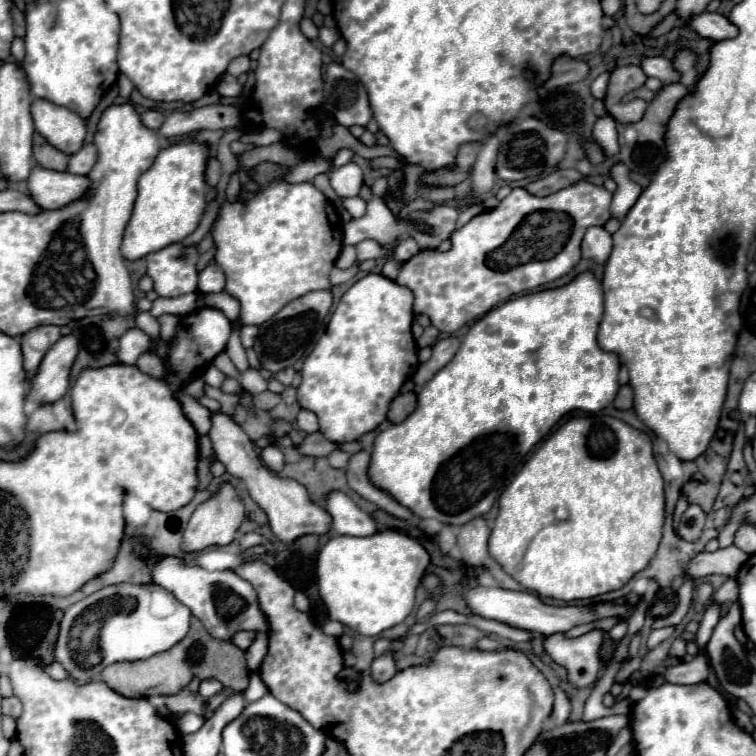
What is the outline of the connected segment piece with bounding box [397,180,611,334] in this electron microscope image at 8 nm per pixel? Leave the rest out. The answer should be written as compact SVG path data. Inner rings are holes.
M579 180L567 188L561 188L549 196L535 196L531 192L527 192L525 188L513 188L511 194L507 198L503 198L499 202L499 206L477 214L475 218L471 218L463 228L451 232L449 240L451 240L451 248L447 252L441 252L437 248L421 248L419 254L411 256L409 260L405 260L399 268L399 276L397 282L401 286L407 286L413 294L415 294L415 304L413 310L415 314L425 314L431 318L431 324L439 330L439 332L455 332L459 330L463 324L479 318L481 314L489 312L493 306L509 300L513 294L519 294L523 290L531 290L537 288L541 284L553 282L557 278L561 278L563 274L567 274L581 258L581 238L585 234L585 230L589 226L603 226L611 212L609 212L609 204L611 204L611 194L601 188L595 186L587 180ZM531 212L543 212L543 232L539 234L541 238L537 240L537 248L535 246L517 246L517 248L509 248L505 246L505 242L509 240L509 236L517 230L517 226L527 218L527 214ZM497 250L501 252L523 252L523 254L531 254L531 256L501 256L497 254Z

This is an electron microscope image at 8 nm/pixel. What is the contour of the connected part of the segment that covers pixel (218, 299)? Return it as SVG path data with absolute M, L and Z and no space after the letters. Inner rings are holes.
M225 292L207 294L205 304L211 306L211 308L219 308L229 320L235 320L239 316L239 302L235 298L231 298L231 296L227 296Z

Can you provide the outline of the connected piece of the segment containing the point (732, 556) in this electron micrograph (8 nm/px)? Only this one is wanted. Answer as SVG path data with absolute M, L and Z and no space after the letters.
M737 546L721 548L717 552L701 552L689 562L687 574L691 574L693 578L711 576L711 574L725 574L729 578L737 578L737 572L747 558L749 554L745 554Z

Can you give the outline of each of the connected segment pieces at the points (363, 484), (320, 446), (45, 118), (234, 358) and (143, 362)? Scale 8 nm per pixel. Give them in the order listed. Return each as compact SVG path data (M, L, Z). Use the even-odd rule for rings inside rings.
M361 450L357 452L355 456L351 456L349 460L349 466L347 466L347 480L349 480L349 486L359 494L363 496L365 500L377 504L381 510L389 512L391 516L395 518L401 518L401 520L417 520L417 516L401 506L389 492L377 488L371 480L369 480L369 462L371 462L371 454Z
M313 432L313 434L309 434L303 442L301 442L301 446L297 446L297 450L301 452L301 454L305 454L305 456L329 456L333 450L337 450L339 446L335 444L335 442L331 442L331 440L327 440L321 432Z
M35 100L31 104L31 116L35 130L61 152L75 154L81 148L87 128L77 112L47 100Z
M233 328L231 340L227 342L225 352L229 354L231 362L235 364L235 368L237 368L239 372L245 372L245 370L249 368L249 362L247 362L247 356L245 356L245 348L241 346L241 340L239 340L239 328Z
M147 352L147 354L143 354L143 356L139 358L139 362L137 362L137 368L139 368L141 372L145 372L147 376L155 378L155 380L163 380L163 378L167 378L165 364L163 364L161 358L155 356L155 352Z

